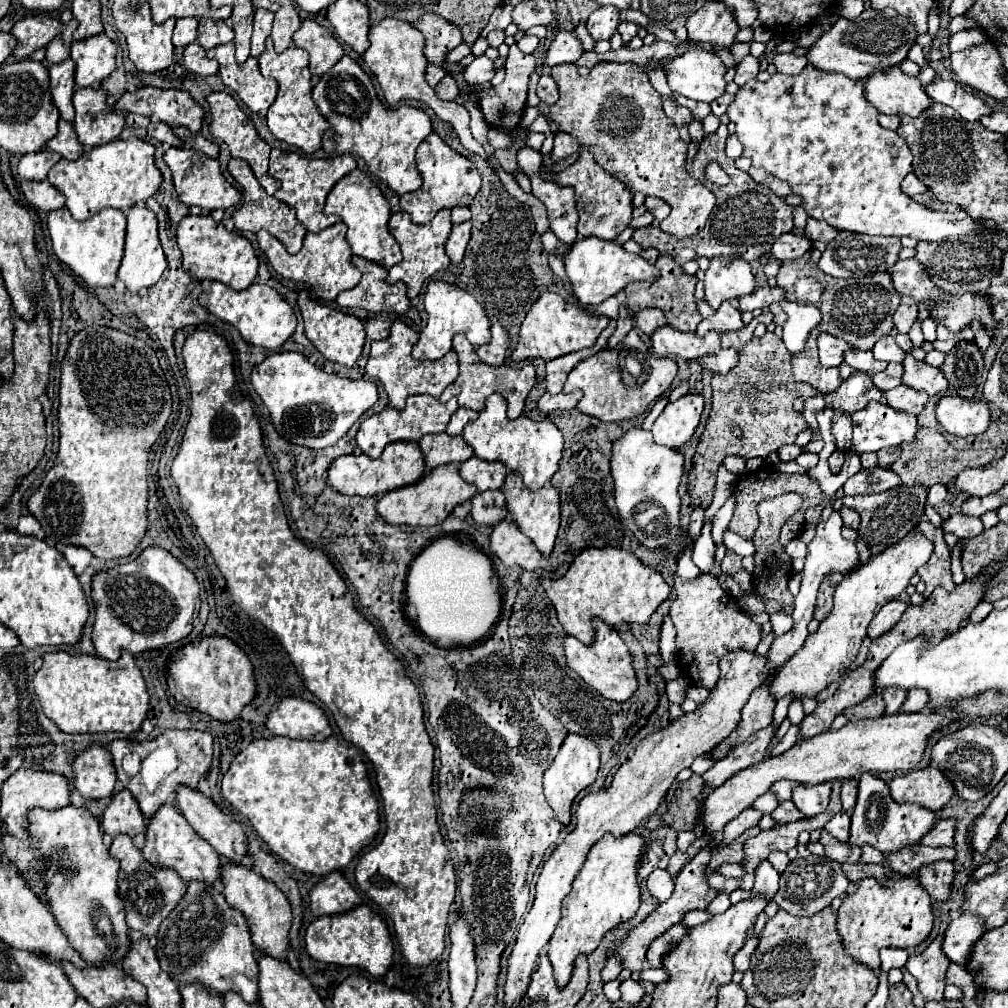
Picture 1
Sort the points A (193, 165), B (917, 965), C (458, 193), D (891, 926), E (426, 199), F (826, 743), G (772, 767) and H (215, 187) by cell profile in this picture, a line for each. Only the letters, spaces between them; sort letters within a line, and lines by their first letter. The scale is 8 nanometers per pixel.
A H
B
C E
D
F G

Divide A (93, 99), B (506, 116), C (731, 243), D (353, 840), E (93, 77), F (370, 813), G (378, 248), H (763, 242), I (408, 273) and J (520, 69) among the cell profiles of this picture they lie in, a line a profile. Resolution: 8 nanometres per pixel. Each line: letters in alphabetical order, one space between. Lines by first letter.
A
B J
C H
D F
E
G
I

